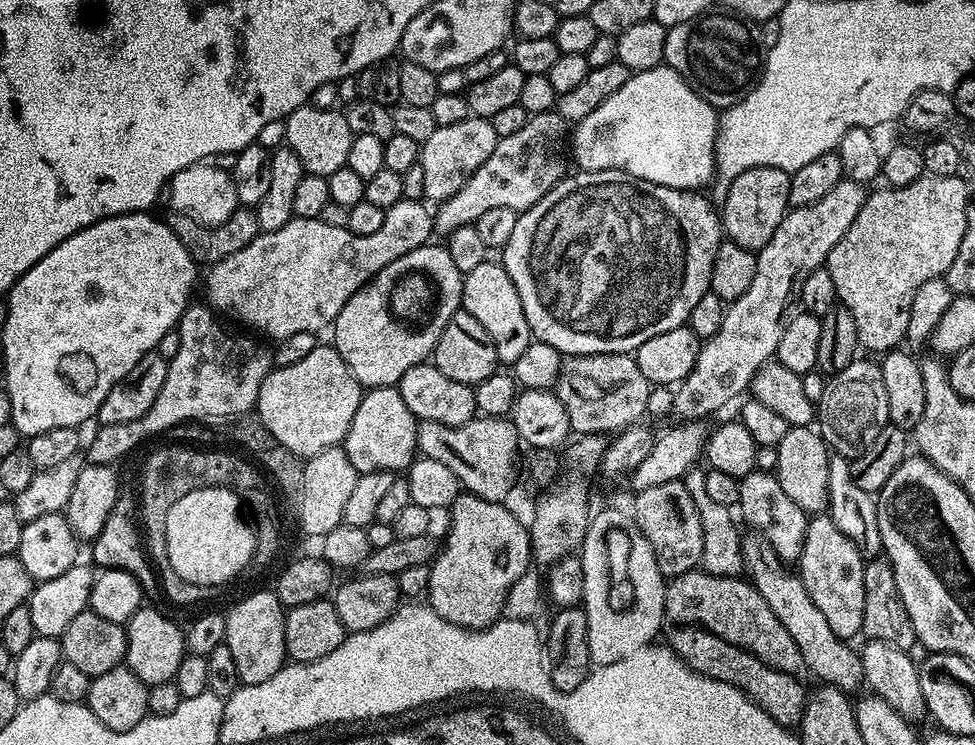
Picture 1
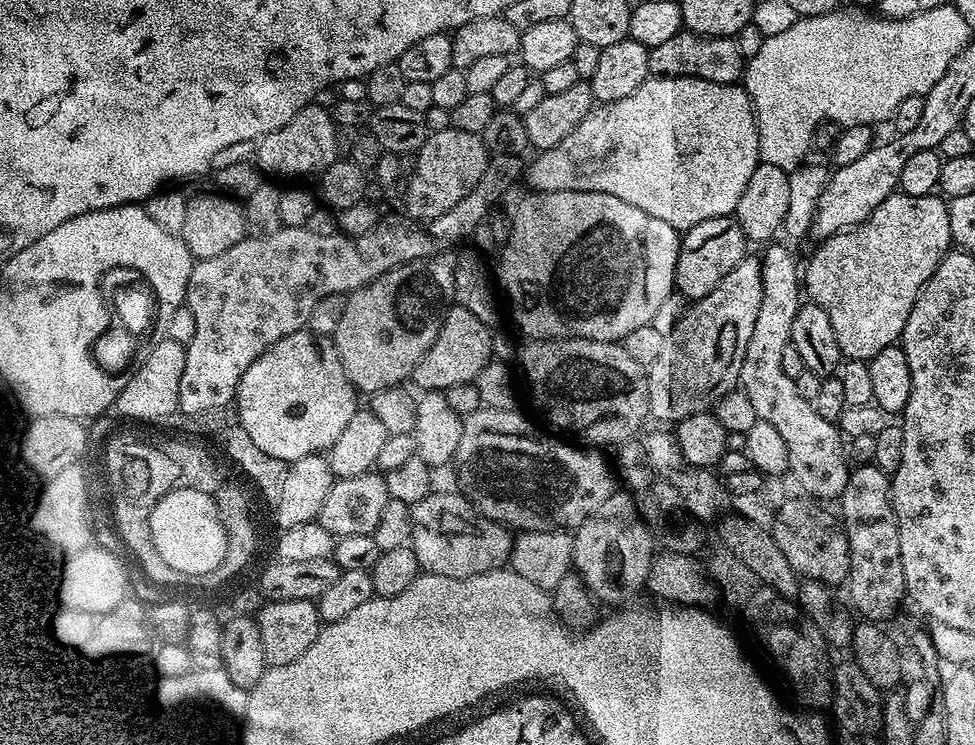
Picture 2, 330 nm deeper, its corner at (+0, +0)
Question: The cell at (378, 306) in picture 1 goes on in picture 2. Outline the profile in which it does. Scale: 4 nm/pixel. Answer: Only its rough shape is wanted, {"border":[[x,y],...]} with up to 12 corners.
{"border":[[457,257],[345,299],[330,343],[357,393],[395,389],[434,342]]}

